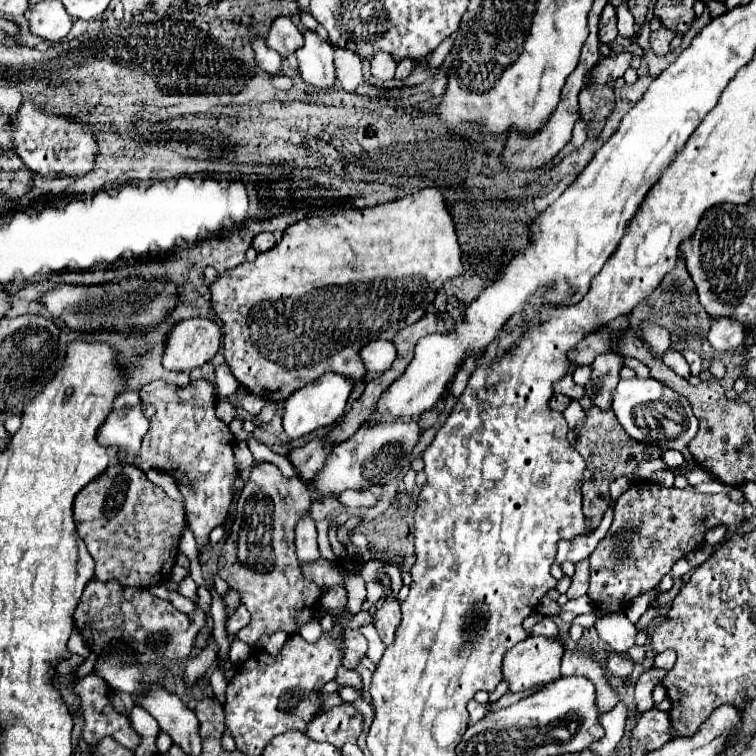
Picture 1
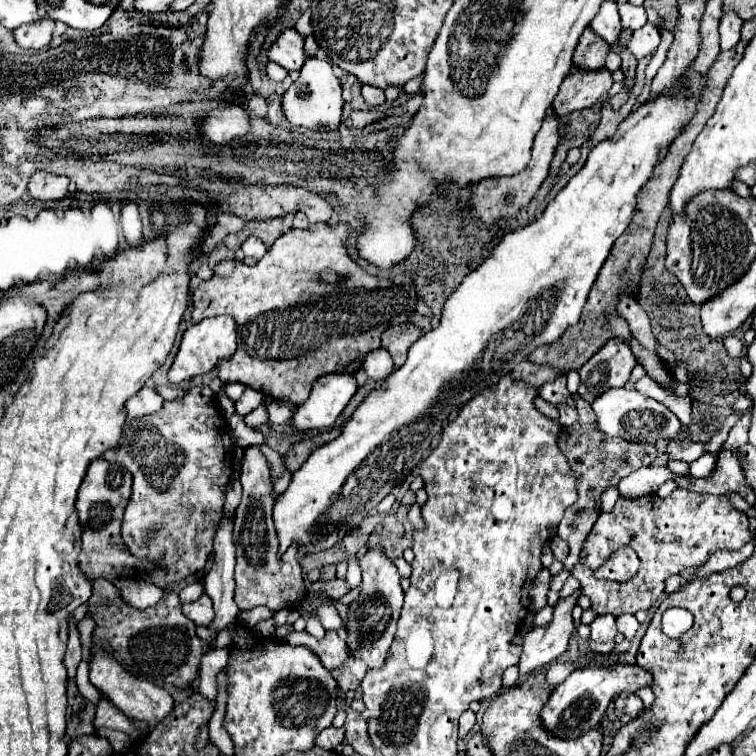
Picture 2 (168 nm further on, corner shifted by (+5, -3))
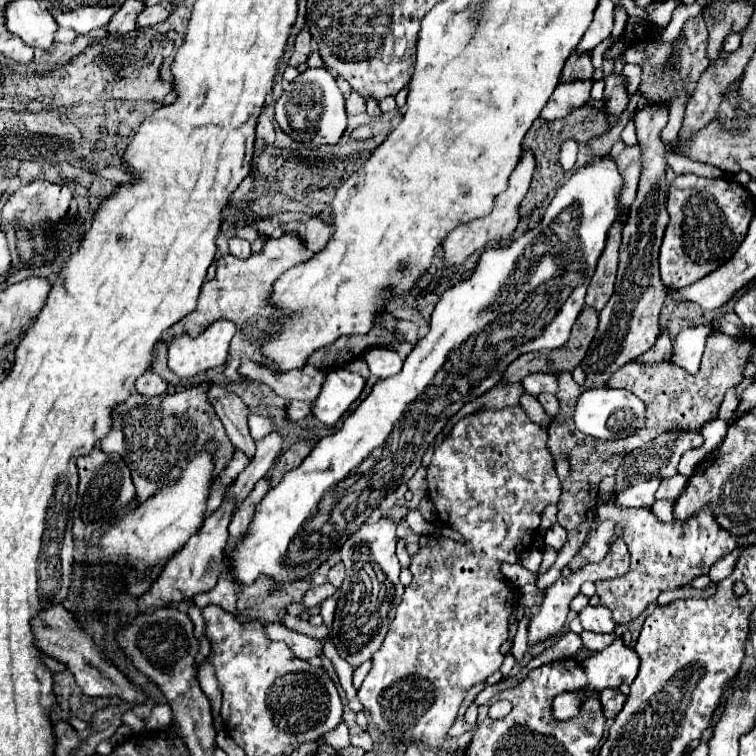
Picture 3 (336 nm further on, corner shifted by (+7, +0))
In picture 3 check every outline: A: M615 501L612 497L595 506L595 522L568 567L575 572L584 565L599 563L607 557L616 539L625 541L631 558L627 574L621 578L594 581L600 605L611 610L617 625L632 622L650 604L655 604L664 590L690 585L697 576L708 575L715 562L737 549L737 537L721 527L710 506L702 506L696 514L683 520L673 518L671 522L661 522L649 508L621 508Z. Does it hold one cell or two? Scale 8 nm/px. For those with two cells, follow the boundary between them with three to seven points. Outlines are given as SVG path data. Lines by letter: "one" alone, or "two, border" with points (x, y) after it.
A: one

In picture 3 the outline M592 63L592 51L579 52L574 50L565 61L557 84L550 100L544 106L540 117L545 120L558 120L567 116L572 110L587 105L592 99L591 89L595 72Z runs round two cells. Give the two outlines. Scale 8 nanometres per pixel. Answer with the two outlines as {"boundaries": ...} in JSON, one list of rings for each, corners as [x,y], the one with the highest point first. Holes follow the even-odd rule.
{"boundaries":[[[[574,50],[567,61],[565,61],[560,76],[560,82],[568,82],[571,80],[590,79],[595,72],[592,63],[592,51],[579,52]]],[[[590,79],[560,82],[543,111],[540,112],[540,117],[545,120],[558,120],[567,116],[572,110],[587,105],[592,99],[593,82]]]]}

